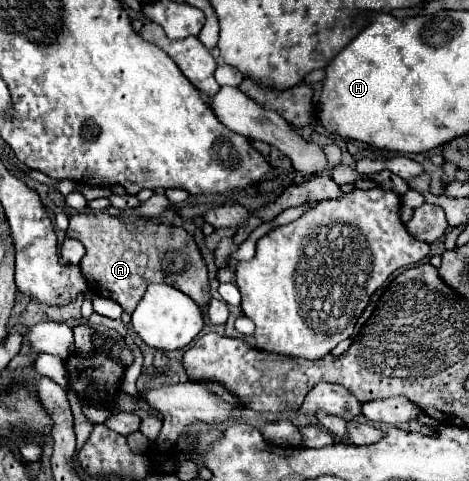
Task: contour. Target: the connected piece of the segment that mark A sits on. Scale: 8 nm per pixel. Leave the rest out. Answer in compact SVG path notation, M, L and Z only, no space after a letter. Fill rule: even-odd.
M75 213L73 217L69 217L69 229L65 235L81 241L85 247L85 255L79 267L87 281L89 291L99 297L117 301L127 313L131 313L137 307L147 285L155 281L181 289L181 293L191 297L201 309L205 309L205 305L211 299L205 261L201 257L201 251L193 235L189 235L183 227L171 227L151 219L123 221L109 213L99 213L99 215ZM169 251L185 253L183 267L179 267L175 261L169 259L169 255L165 255Z

